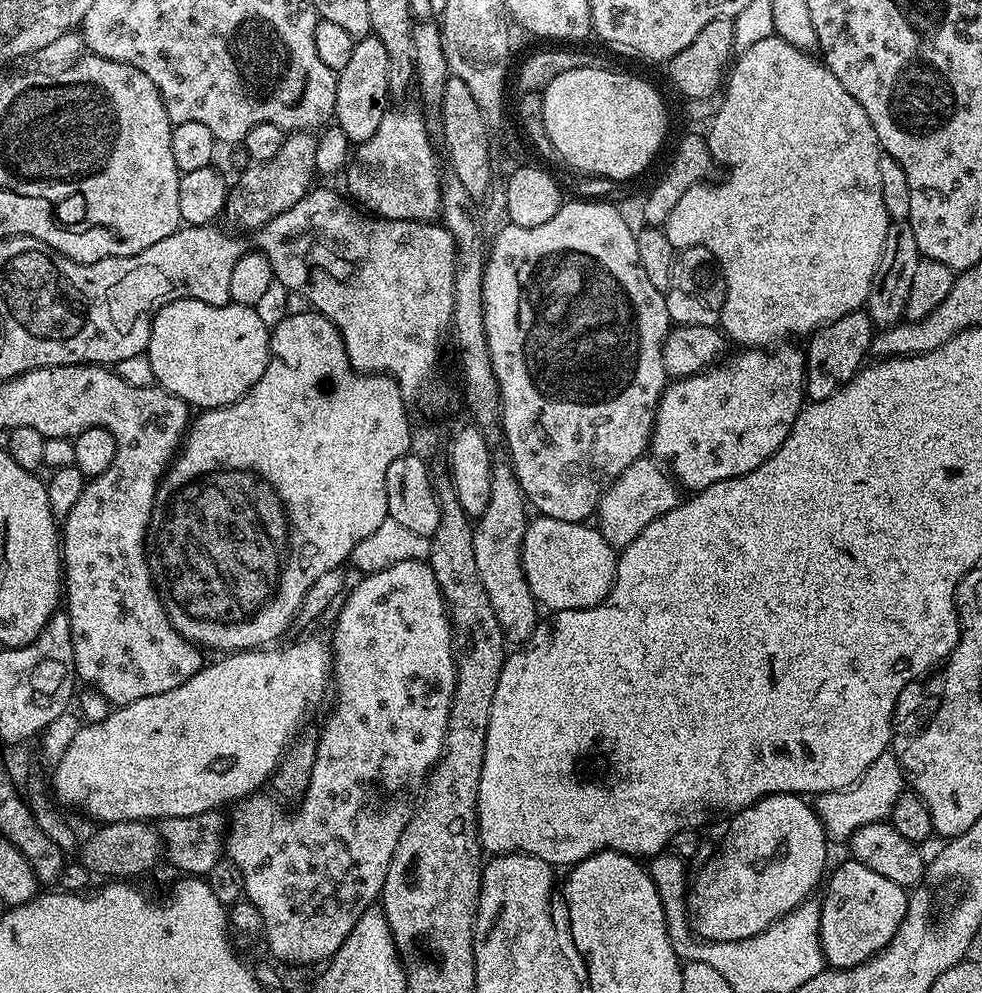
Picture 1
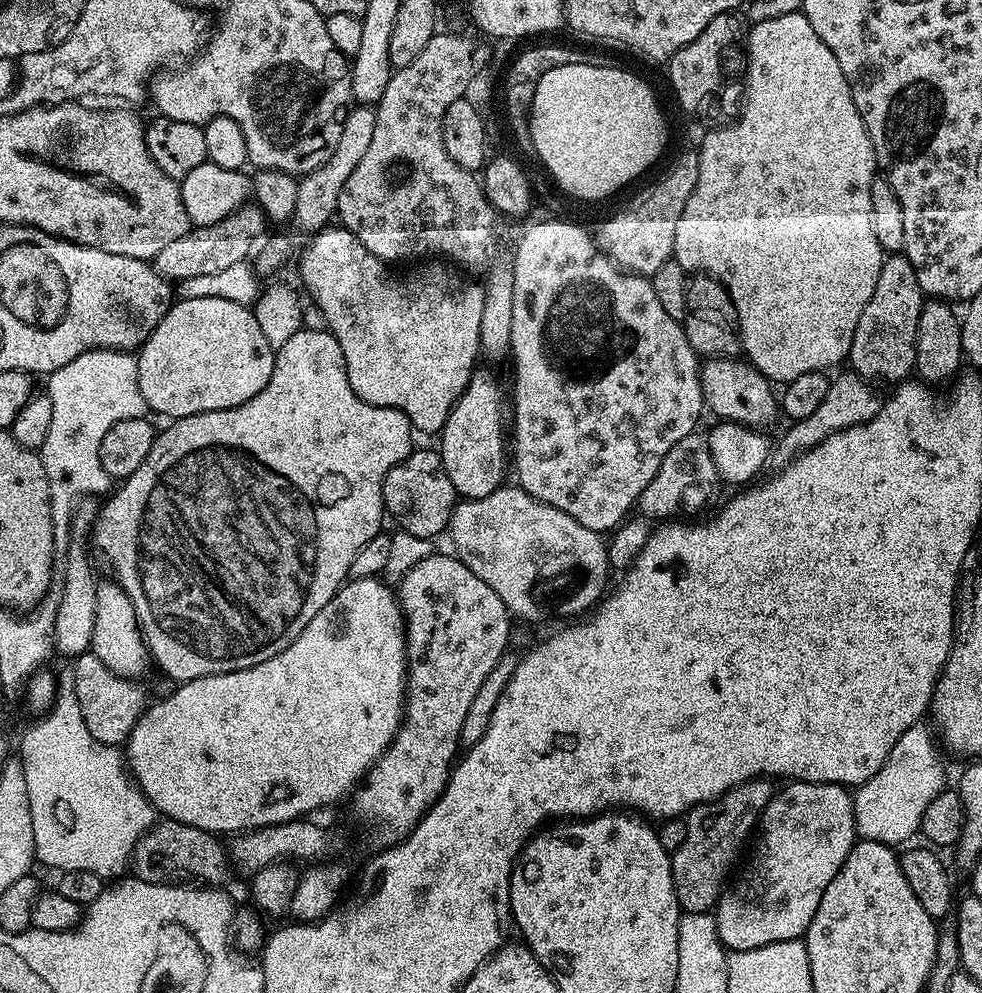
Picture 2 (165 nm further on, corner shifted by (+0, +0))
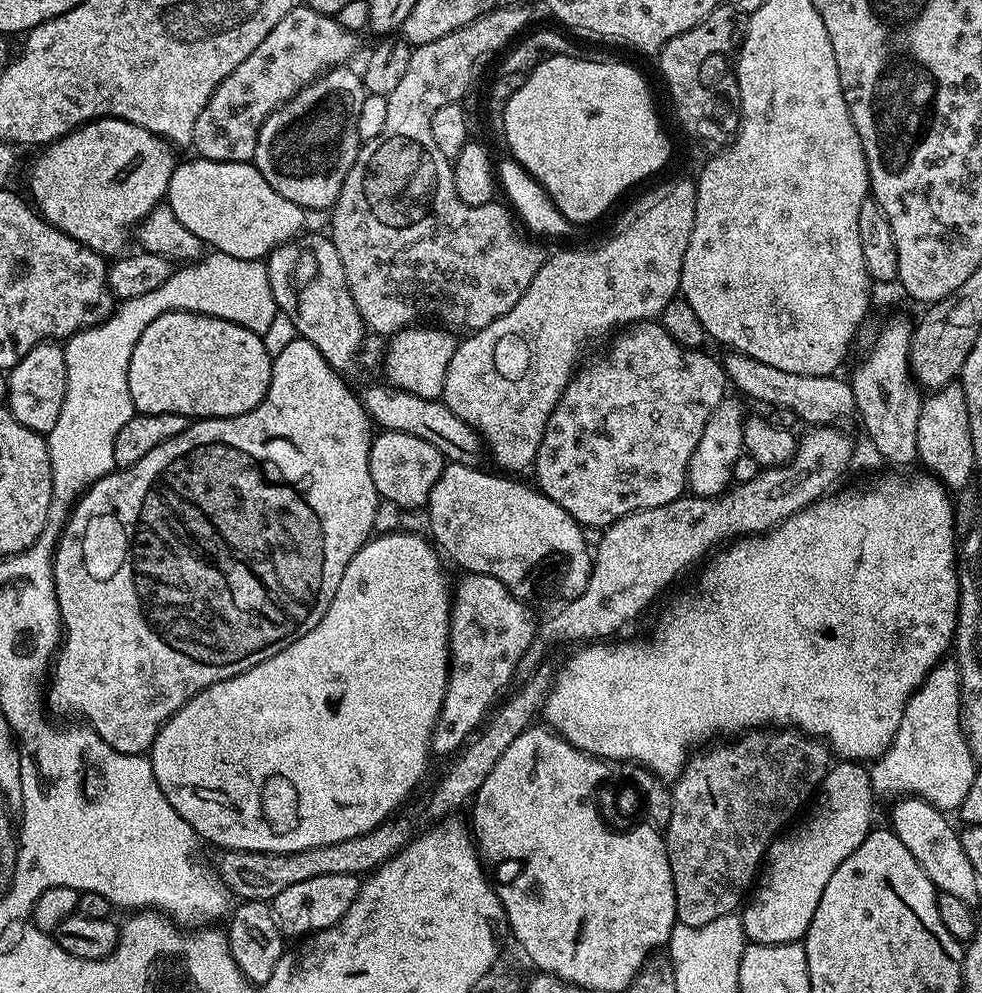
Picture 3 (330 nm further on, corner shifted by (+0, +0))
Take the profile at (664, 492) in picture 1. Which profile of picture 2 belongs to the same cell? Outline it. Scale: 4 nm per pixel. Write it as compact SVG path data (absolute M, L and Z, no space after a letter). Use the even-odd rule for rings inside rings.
M694 431L664 455L662 466L658 466L658 474L654 474L650 486L642 490L638 512L641 517L652 522L688 518L684 516L692 516L695 512L702 511L707 504L714 503L720 487L722 481L710 454L707 435Z

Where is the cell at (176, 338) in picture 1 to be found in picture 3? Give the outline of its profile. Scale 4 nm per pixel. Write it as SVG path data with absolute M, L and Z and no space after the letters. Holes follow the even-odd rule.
M167 312L142 330L142 338L138 338L134 354L130 354L130 398L137 413L182 414L189 418L246 414L268 393L272 357L266 350L263 335L246 330L246 326L203 316L201 312Z

